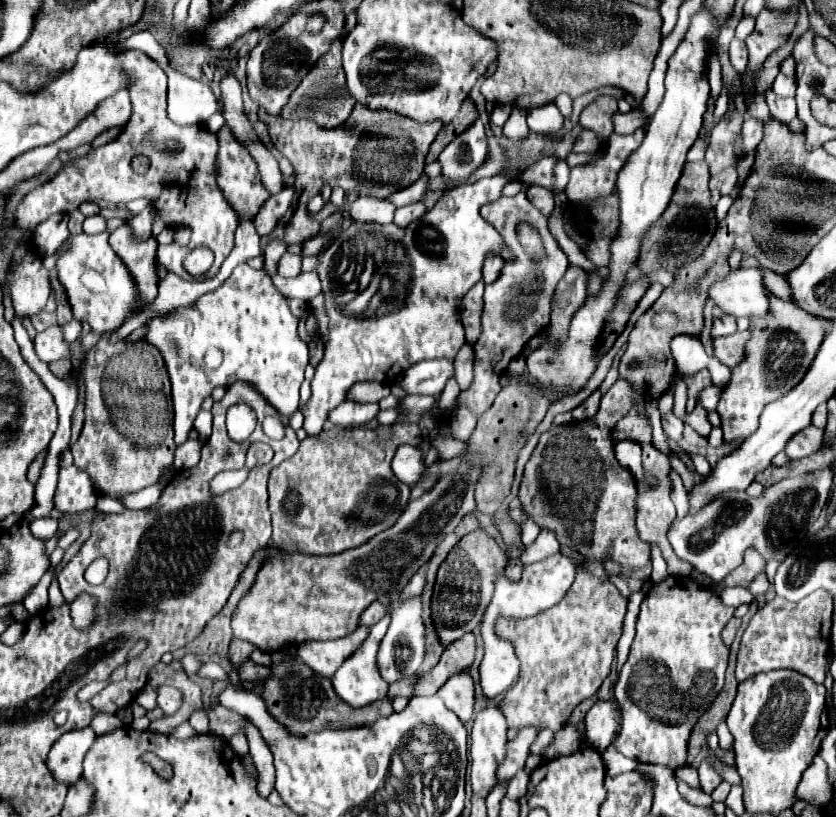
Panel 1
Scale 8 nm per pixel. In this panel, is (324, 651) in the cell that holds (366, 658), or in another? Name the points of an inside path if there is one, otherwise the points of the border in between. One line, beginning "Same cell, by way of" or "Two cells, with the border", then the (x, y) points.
Two cells, with the border (331, 679), (336, 670), (340, 668), (341, 663), (344, 663), (344, 660), (349, 655), (352, 655), (353, 651), (356, 651), (368, 637), (369, 629)

